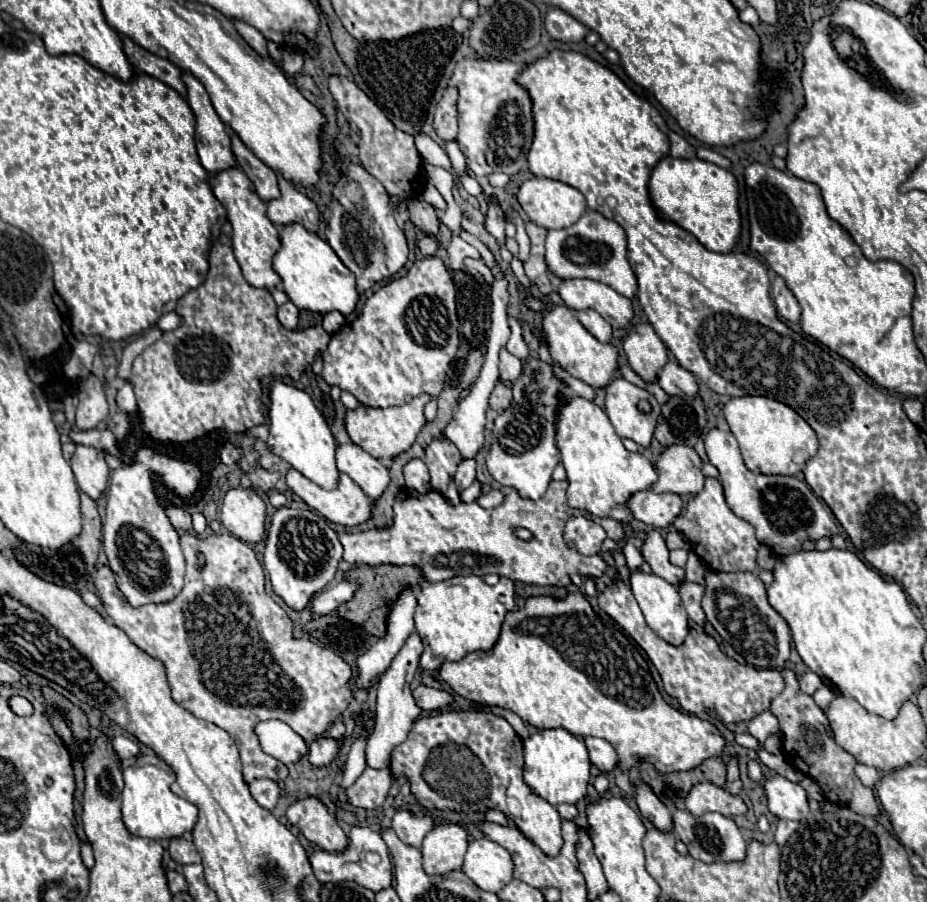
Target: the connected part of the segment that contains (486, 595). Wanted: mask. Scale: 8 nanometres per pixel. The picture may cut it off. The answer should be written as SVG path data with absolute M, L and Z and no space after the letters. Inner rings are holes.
M456 576L444 582L422 584L418 594L418 608L414 612L416 632L422 638L424 652L420 666L436 672L446 660L462 660L470 652L486 652L498 642L500 626L506 612L514 610L514 582L500 578L496 586L484 584L480 576Z

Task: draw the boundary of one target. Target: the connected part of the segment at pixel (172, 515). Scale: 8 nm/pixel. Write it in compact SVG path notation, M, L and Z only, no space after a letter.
M172 506L172 508L166 508L166 514L168 514L168 518L176 530L192 532L192 516L184 508Z

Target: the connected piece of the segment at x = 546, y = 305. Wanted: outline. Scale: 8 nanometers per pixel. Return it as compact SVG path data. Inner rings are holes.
M532 296L526 298L526 306L534 312L546 310L542 328L548 334L548 348L554 364L558 364L564 372L568 372L572 378L578 378L586 384L590 384L594 390L606 388L610 380L620 376L620 362L618 362L618 348L614 344L598 342L582 324L580 320L566 308L566 306L554 306L546 300L536 300Z

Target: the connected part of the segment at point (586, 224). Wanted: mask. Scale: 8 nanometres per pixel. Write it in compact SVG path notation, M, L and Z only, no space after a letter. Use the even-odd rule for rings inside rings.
M586 210L586 214L570 228L548 230L546 264L548 270L562 280L574 280L574 278L598 280L602 284L608 284L610 288L614 288L618 294L626 298L634 298L638 290L636 276L626 258L624 228L594 210Z

